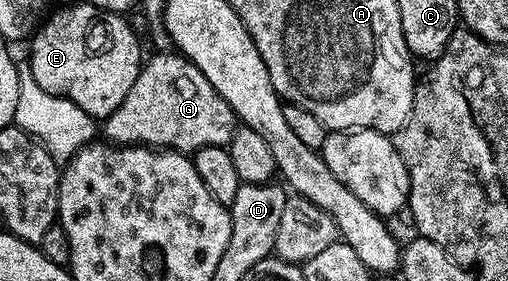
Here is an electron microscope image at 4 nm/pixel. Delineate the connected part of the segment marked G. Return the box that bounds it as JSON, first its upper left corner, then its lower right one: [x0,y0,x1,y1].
[101,50,237,154]

